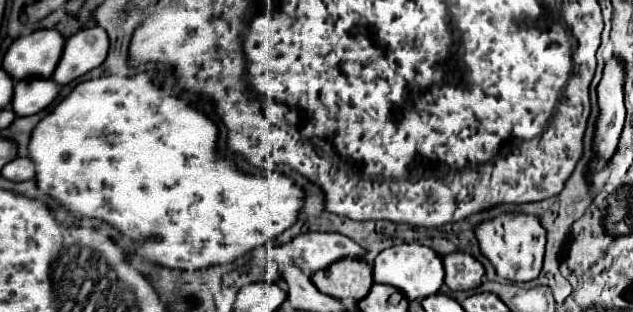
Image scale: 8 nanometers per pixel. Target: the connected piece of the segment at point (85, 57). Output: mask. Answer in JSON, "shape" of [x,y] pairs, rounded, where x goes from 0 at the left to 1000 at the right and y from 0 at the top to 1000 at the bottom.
{"shape":[[[148,83],[120,103],[114,122],[107,122],[82,250],[101,276],[133,244],[136,231],[142,231],[145,218],[158,212],[167,192],[171,154],[174,135],[164,90]]]}

